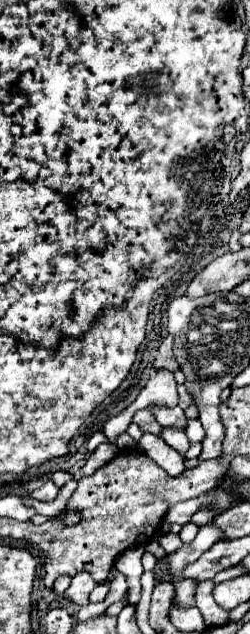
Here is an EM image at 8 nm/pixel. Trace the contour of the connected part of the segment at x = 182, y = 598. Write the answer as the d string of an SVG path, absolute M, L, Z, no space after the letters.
M184 581L184 583L178 583L178 605L194 605L192 597L194 597L194 589L196 589L196 583L190 583L190 581Z

